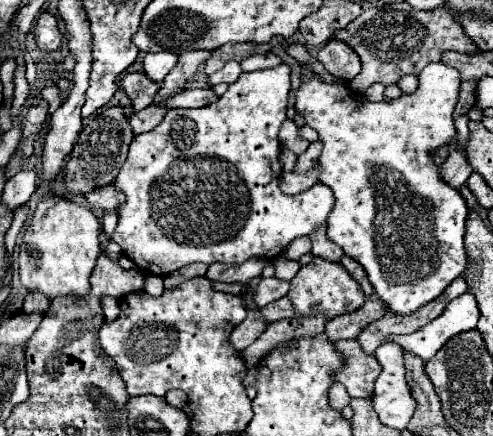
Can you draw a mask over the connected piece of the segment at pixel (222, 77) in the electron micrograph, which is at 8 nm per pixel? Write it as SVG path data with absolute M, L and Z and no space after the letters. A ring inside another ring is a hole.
M228 62L222 70L218 70L218 72L214 72L214 74L208 76L208 84L210 84L210 86L216 86L216 84L220 84L220 82L224 82L224 84L234 84L240 74L242 74L240 64L238 64L238 62Z

